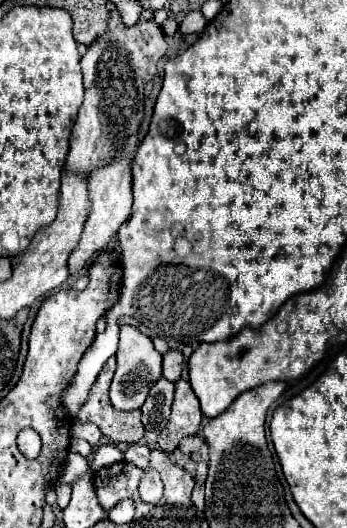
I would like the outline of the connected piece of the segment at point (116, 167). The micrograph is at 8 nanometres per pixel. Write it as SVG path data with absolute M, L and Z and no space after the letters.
M116 152L104 166L96 168L92 174L90 174L90 184L88 184L88 190L90 190L90 200L92 200L92 210L90 210L90 216L86 220L86 226L84 226L84 232L82 232L82 238L76 246L76 250L70 254L70 260L68 260L68 268L70 268L70 274L78 274L82 272L88 262L106 248L108 240L118 232L120 224L128 220L130 216L130 206L132 206L132 168L130 168L132 160L126 156L126 152Z

